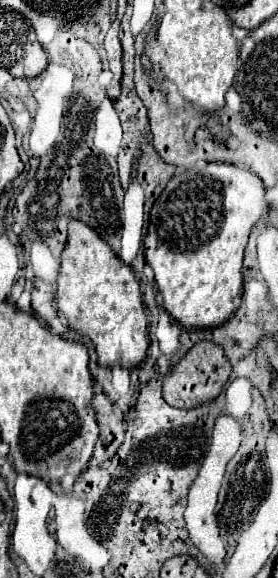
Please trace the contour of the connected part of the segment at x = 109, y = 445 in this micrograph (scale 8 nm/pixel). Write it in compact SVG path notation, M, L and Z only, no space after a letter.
M102 392L94 396L92 408L100 426L100 438L94 448L94 458L98 462L106 462L116 454L118 446L124 440L124 420L118 416L114 404Z

